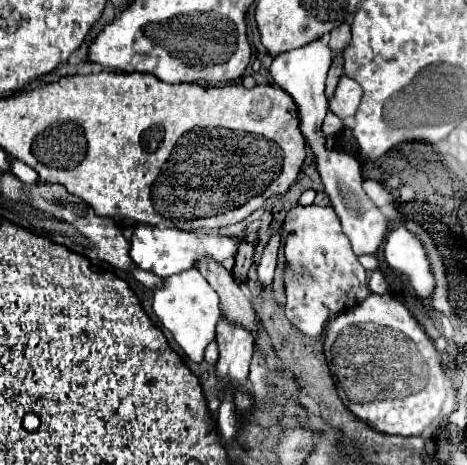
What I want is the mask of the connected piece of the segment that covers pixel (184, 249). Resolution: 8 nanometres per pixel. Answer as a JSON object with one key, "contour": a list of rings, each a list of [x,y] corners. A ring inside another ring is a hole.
{"contour":[[[136,225],[134,235],[130,239],[130,257],[140,269],[152,271],[160,277],[168,277],[168,275],[176,275],[180,271],[192,269],[196,259],[200,257],[212,257],[218,263],[228,265],[236,255],[236,247],[238,243],[232,237],[220,237],[216,233],[196,237],[194,233],[188,233],[188,231],[158,229],[154,225]]]}

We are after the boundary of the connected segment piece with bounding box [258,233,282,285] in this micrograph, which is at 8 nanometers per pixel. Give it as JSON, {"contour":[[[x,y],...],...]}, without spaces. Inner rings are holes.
{"contour":[[[280,233],[272,235],[266,249],[264,249],[264,255],[258,263],[258,279],[262,285],[270,285],[272,279],[274,279],[274,269],[276,269],[276,261],[278,261],[278,249],[280,249]]]}

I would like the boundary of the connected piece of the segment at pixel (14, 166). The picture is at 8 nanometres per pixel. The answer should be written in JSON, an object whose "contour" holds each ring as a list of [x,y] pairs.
{"contour":[[[10,157],[10,169],[12,169],[12,173],[14,173],[22,183],[34,183],[34,181],[38,181],[36,171],[34,171],[32,167],[28,167],[26,163],[14,159],[14,157]]]}

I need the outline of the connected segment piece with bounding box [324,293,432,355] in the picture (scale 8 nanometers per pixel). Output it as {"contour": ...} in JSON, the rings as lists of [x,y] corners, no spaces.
{"contour":[[[372,293],[360,305],[340,313],[326,325],[326,355],[332,355],[332,343],[336,343],[336,335],[340,335],[344,327],[352,327],[352,323],[380,323],[380,327],[390,327],[390,331],[404,335],[404,339],[412,339],[412,343],[432,343],[418,321],[398,299],[392,295]]]}

